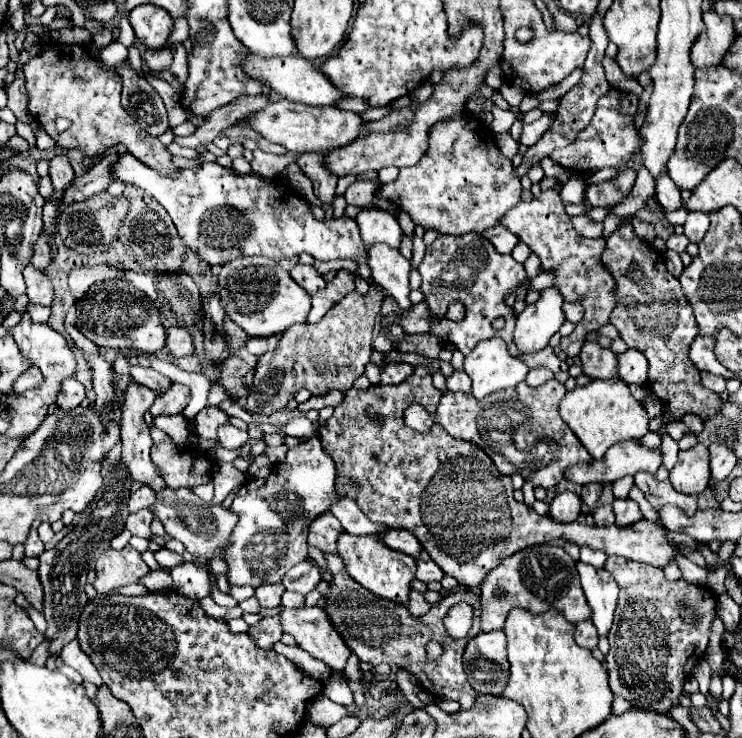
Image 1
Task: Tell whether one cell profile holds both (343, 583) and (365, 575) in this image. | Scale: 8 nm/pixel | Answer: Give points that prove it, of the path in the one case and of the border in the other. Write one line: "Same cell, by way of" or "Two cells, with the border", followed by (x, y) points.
Two cells, with the border (337, 554), (340, 554), (340, 557), (344, 560), (348, 575), (351, 575), (352, 579), (355, 579), (362, 587), (371, 591), (374, 595), (408, 606)

